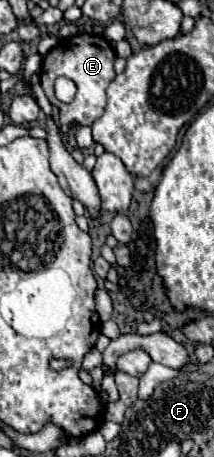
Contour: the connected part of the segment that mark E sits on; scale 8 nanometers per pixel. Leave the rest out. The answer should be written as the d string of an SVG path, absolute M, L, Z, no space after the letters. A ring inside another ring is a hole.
M75 34L71 38L59 40L59 44L47 56L43 56L39 82L47 100L59 108L59 130L65 140L69 138L69 130L73 126L91 126L103 114L107 104L105 90L109 82L115 78L113 62L115 62L113 46L105 36L97 36L97 34ZM59 76L65 76L77 84L77 96L71 104L59 102L53 92L53 84Z

